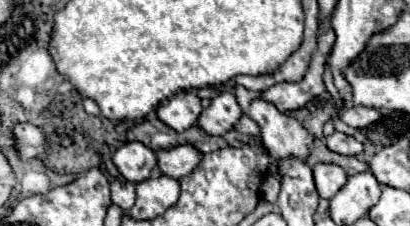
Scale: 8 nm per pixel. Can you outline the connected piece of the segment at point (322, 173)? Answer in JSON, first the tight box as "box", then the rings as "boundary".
{"box":[313,164,347,200],"boundary":[[[317,164],[313,166],[313,176],[319,196],[327,200],[331,200],[347,182],[345,170],[337,164]]]}

